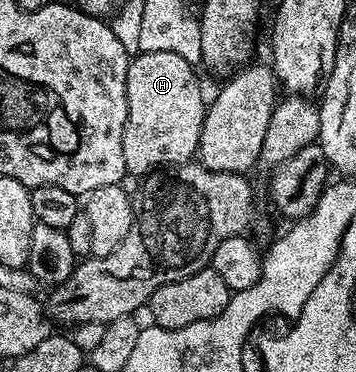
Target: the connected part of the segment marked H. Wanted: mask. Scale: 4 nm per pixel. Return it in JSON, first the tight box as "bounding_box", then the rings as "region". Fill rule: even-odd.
{"bounding_box":[123,52,207,176],"region":[[[173,52],[138,53],[127,68],[127,124],[123,132],[123,160],[130,175],[144,176],[154,168],[172,168],[190,161],[197,153],[207,98],[201,95],[201,82],[195,66]]]}

